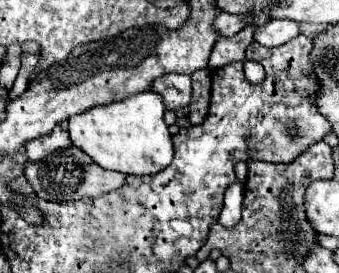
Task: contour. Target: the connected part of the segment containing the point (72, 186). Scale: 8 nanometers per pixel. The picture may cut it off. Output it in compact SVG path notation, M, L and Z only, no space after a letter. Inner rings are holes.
M73 145L69 149L61 149L61 151L47 155L43 161L27 161L23 165L23 175L27 177L29 185L37 193L37 197L47 199L47 201L55 201L55 203L79 201L85 195L87 197L101 197L107 191L119 189L125 181L123 173L101 169L99 165L95 165L91 161L89 155L85 155L81 149L75 149Z

